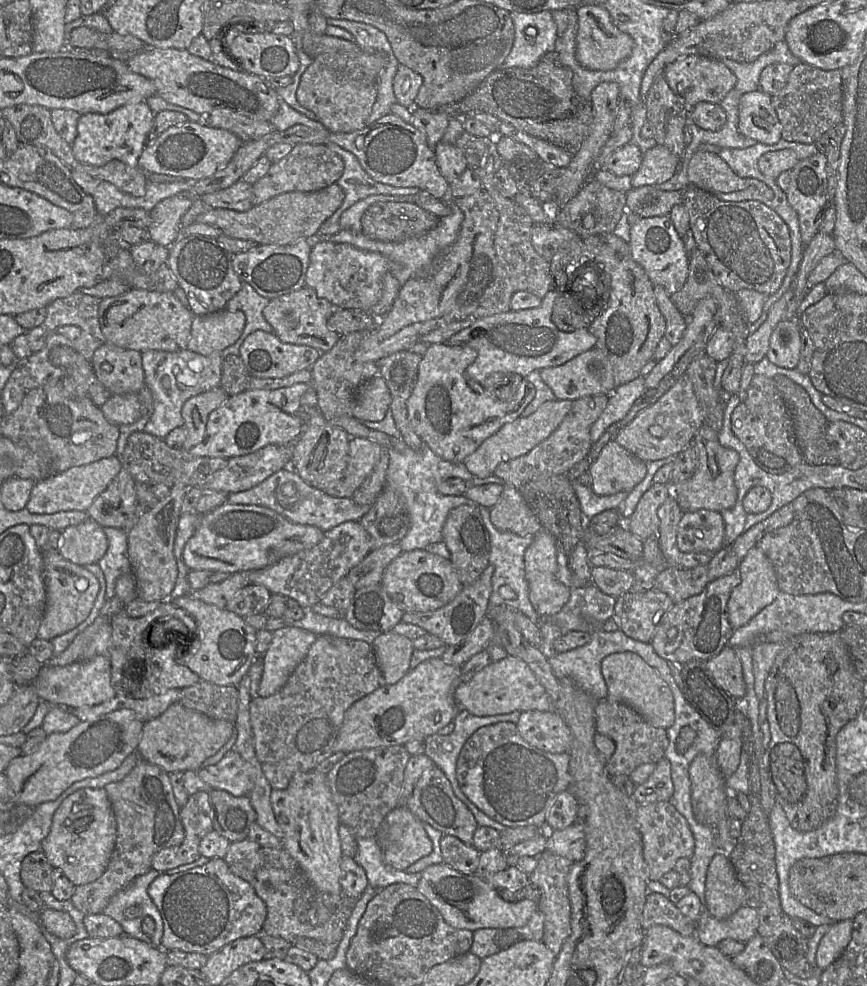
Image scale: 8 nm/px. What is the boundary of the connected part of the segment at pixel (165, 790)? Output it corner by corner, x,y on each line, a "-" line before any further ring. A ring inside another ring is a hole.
141,758
126,777
104,788
116,817
116,843
102,876
94,882
75,887
70,900
85,915
101,914
116,893
152,869
155,853
184,840
181,807
175,799
170,776
161,767

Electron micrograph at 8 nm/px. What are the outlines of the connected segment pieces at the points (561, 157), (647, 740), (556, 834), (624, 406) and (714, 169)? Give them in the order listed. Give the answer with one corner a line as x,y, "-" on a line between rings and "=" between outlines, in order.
506,122
499,124
497,135
506,135
525,144
536,153
542,163
549,167
564,168
570,163
573,156
570,150
530,136
=
607,699
596,701
595,722
596,731
615,743
614,753
606,760
605,769
609,776
629,776
638,766
647,763
656,764
664,758
669,745
667,729
651,726
628,705
=
575,822
562,830
548,830
546,850
572,862
582,860
586,852
584,823
=
645,376
637,378
616,387
608,396
607,406
590,429
592,443
596,442
612,424
622,420
645,392
=
697,150
687,167
690,185
710,193
741,191
754,185
767,200
772,200
772,190
763,182
736,175
718,154

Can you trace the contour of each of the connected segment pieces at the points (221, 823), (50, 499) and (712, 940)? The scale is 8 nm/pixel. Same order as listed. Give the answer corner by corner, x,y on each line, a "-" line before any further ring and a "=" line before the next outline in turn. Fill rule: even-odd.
212,789
209,792
212,806
213,830
228,839
231,843
247,838
250,826
256,821
254,810
248,796
234,796
224,790
=
113,455
87,465
68,470
35,482
26,508
33,514
54,514
60,511
86,512
96,497
102,493
122,469
119,456
=
742,906
726,919
717,919
703,910
696,923
699,941
707,946
717,946
726,938
746,943
757,934
759,919
757,909

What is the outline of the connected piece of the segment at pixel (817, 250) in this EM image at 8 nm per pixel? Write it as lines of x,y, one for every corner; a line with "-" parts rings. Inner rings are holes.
818,232
810,244
804,248
803,258
796,276
796,280
789,289
793,289
795,295
806,295
807,279
821,259
836,251
832,234

